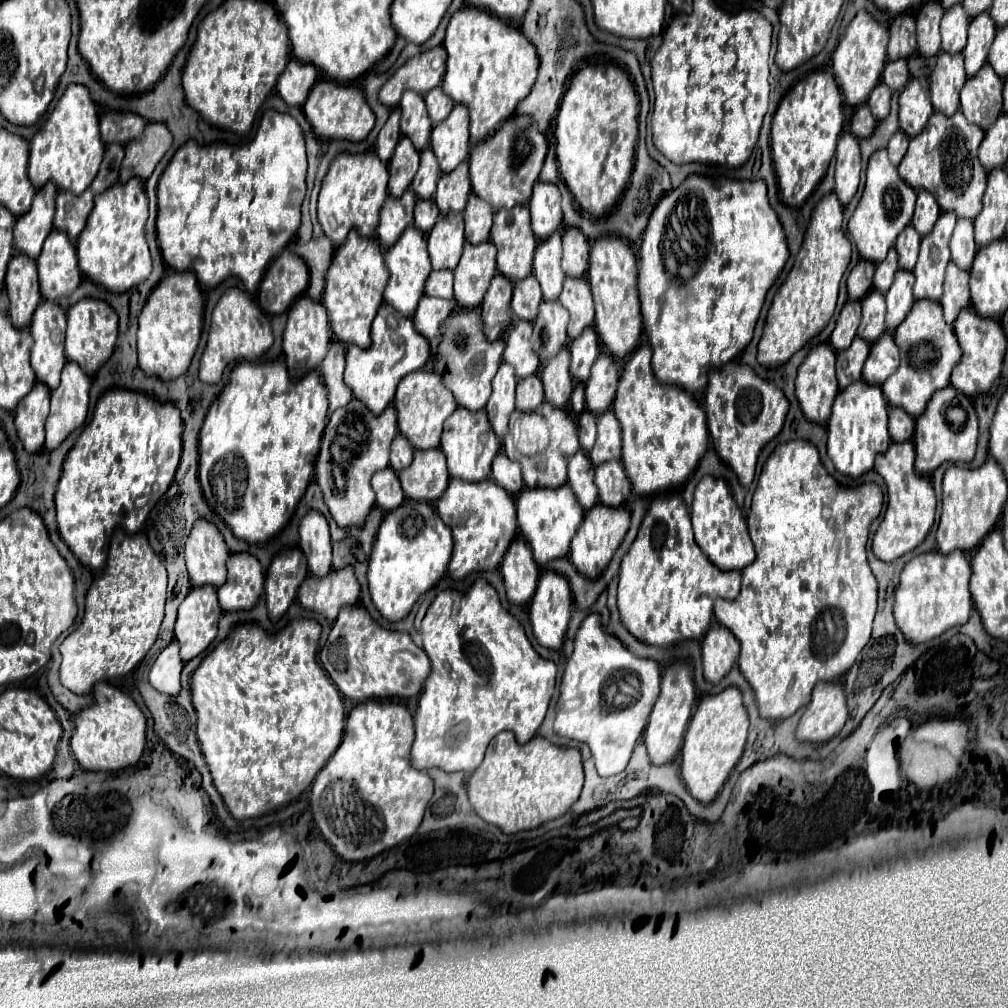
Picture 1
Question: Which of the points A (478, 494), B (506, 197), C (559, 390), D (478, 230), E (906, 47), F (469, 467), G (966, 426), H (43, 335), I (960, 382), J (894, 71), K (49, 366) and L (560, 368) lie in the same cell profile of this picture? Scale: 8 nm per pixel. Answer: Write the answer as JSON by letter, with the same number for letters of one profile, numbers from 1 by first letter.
{"A":1,"B":2,"C":3,"D":4,"E":5,"F":6,"G":7,"H":8,"I":9,"J":10,"K":8,"L":3}

